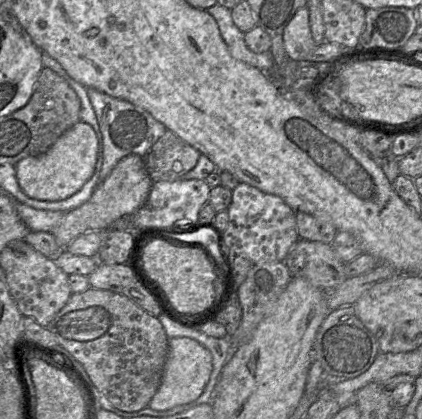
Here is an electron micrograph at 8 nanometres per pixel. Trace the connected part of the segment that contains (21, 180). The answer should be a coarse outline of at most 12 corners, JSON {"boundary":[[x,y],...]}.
{"boundary":[[79,121],[16,164],[22,191],[64,200],[92,177],[98,140]]}

